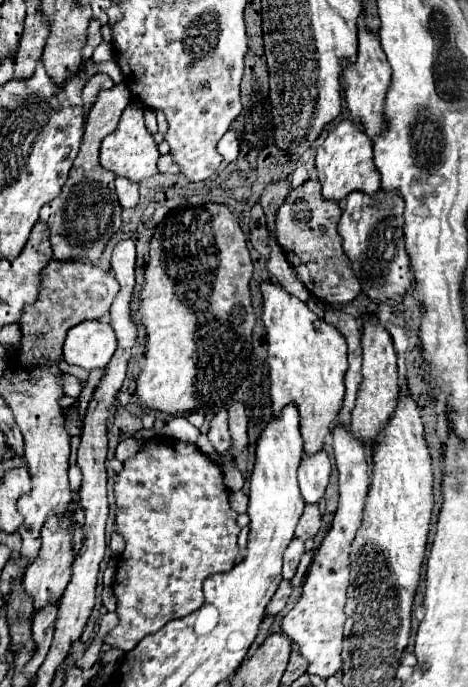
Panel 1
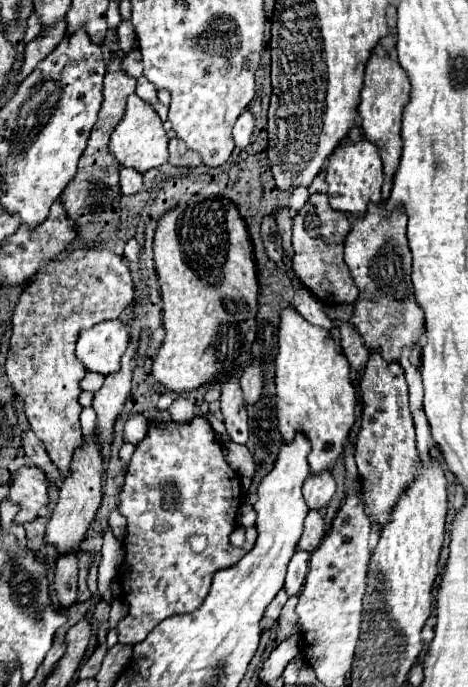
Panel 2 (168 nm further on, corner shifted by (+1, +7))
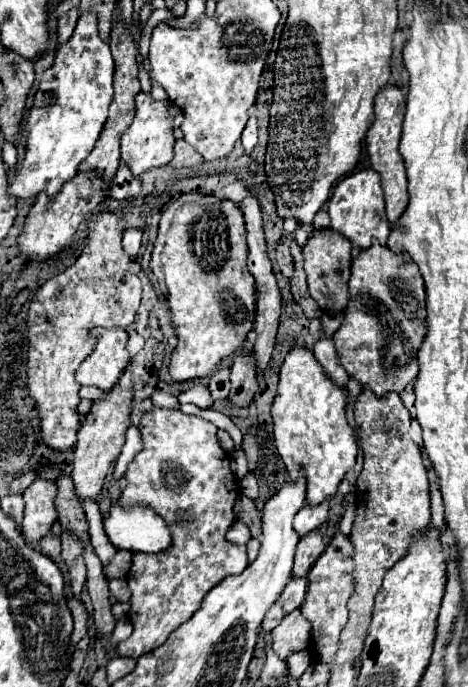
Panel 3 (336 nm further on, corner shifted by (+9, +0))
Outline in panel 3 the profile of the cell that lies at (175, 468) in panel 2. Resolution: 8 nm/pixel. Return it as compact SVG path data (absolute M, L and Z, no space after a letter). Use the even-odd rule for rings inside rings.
M152 406L152 410L142 416L138 430L142 434L144 448L128 464L128 470L124 474L126 488L122 490L120 504L122 506L132 506L134 502L150 504L168 522L174 534L174 542L170 550L164 550L162 554L134 554L132 558L132 566L128 570L126 580L132 590L130 598L132 608L128 618L134 626L134 632L128 640L118 644L118 654L128 658L140 658L162 646L168 640L168 636L200 608L204 596L216 584L220 584L222 578L242 574L244 568L248 566L246 546L236 546L226 540L226 532L234 524L232 508L240 494L240 488L238 478L230 470L230 456L218 444L216 438L218 428L200 416L188 416L182 414L180 410L164 410L160 406ZM192 538L202 542L202 554L196 556L194 560L186 556L186 542Z

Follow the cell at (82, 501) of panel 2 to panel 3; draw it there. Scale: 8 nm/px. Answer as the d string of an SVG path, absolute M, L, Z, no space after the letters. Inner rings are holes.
M116 384L112 390L104 392L104 396L100 400L94 402L90 414L86 416L84 424L80 426L78 444L74 450L74 470L72 470L74 488L76 488L76 494L80 500L86 500L86 498L98 500L104 478L108 474L108 468L110 468L112 460L118 458L118 454L126 442L126 430L130 428L132 400L134 400L132 390Z

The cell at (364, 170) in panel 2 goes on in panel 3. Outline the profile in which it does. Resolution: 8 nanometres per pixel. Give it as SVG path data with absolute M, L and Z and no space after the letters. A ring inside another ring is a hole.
M372 168L354 172L336 184L332 198L328 202L328 214L332 218L332 230L336 230L344 238L348 238L352 242L352 246L356 246L358 250L370 248L372 238L378 238L380 244L386 246L386 240L390 234L390 222L386 218L384 192L380 188L380 178Z

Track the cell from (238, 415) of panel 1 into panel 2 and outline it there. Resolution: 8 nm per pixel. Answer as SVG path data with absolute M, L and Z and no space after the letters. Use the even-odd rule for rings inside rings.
M252 361L246 371L240 377L240 387L242 387L242 397L244 397L244 405L250 407L258 401L260 393L262 393L262 369L258 361Z

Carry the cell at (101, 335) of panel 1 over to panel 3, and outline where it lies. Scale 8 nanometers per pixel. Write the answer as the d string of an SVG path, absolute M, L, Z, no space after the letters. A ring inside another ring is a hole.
M124 328L102 330L94 354L90 354L86 362L82 362L76 380L84 386L110 390L110 386L118 382L118 378L122 376L124 368L130 362L126 342L128 342L128 332Z

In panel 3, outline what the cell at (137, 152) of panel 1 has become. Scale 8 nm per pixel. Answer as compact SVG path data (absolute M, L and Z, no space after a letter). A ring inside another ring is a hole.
M140 92L136 96L136 104L134 122L126 134L122 134L122 160L130 166L134 176L140 176L150 168L166 166L174 158L174 118L168 114L168 100L154 100L150 94Z

